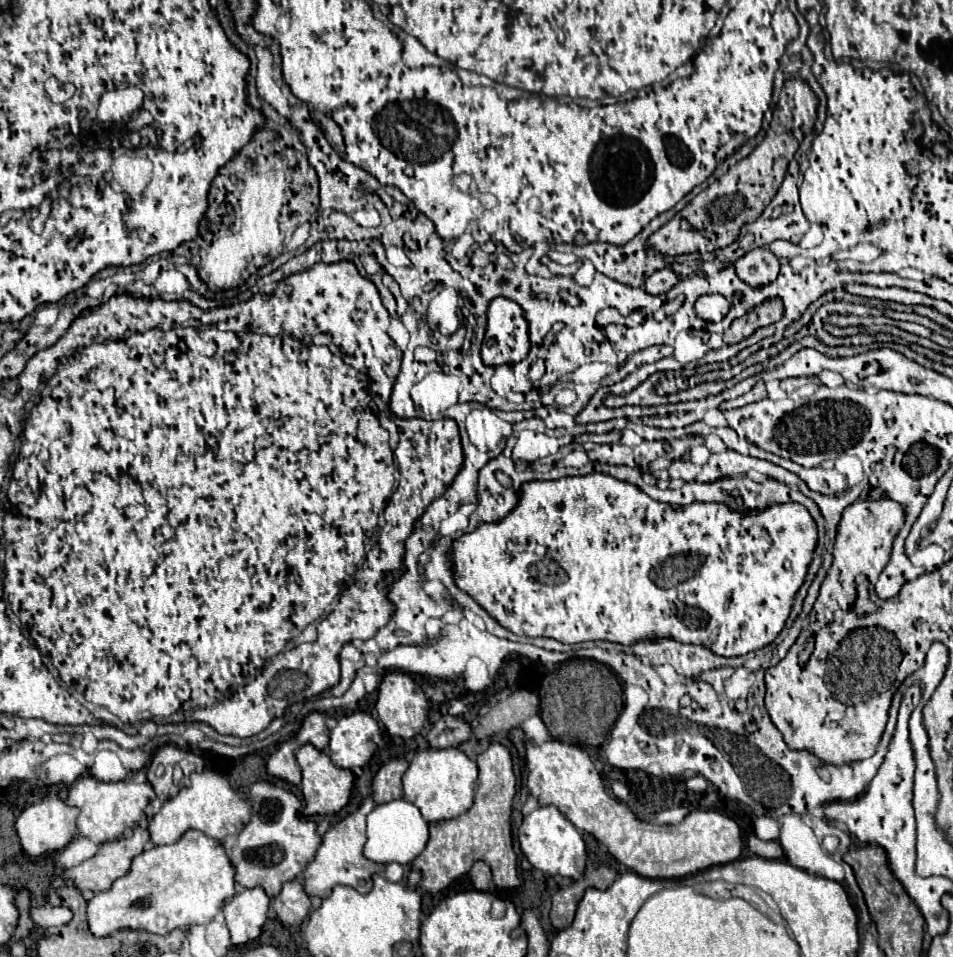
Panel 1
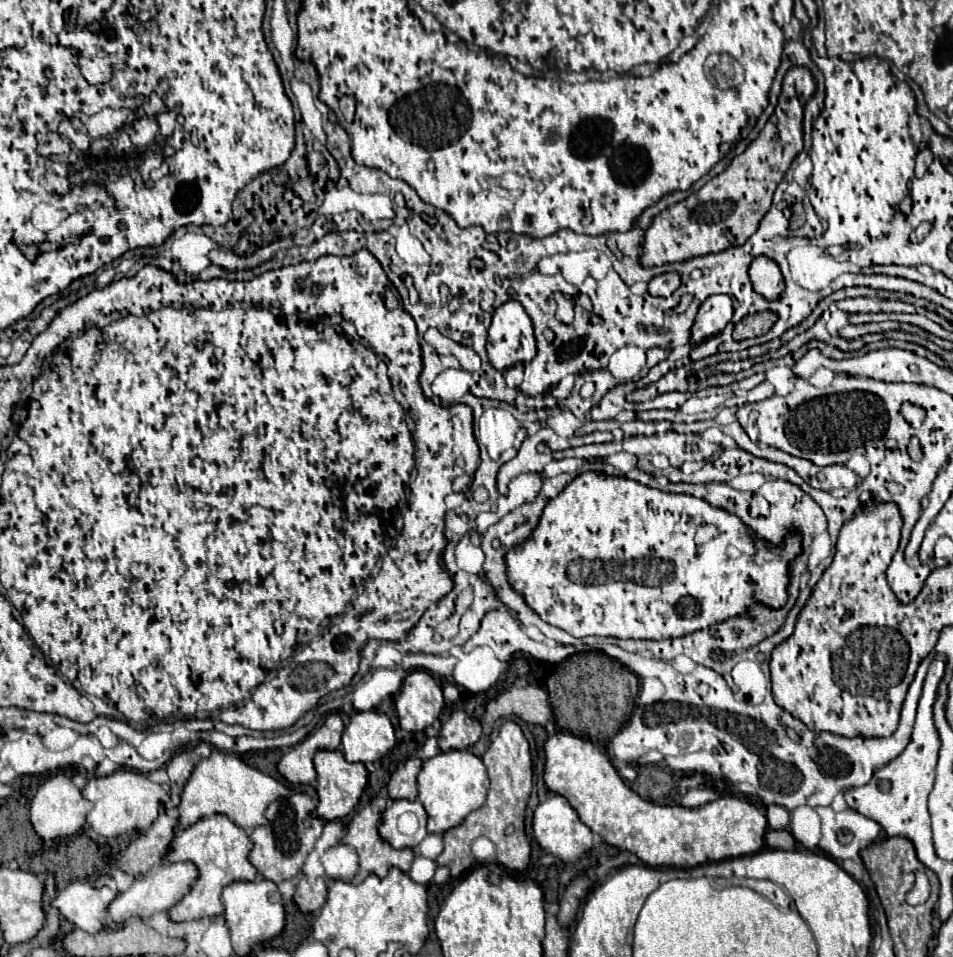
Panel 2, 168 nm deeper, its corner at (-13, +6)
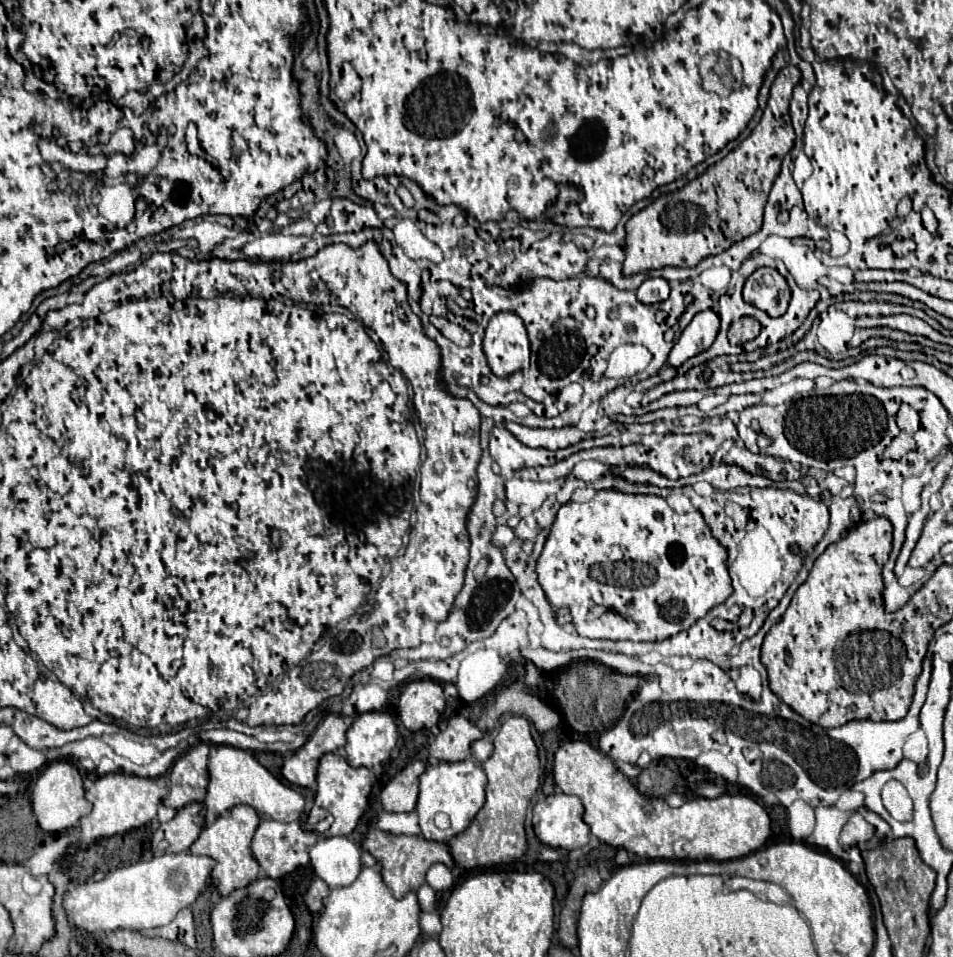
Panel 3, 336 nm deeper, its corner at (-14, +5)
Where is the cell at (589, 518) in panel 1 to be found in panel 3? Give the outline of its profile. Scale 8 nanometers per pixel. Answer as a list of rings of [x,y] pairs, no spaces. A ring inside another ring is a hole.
[[[610,489],[598,491],[588,503],[570,501],[560,507],[544,551],[538,557],[536,573],[548,601],[572,615],[580,635],[588,639],[664,641],[678,631],[688,629],[714,605],[728,599],[732,585],[726,569],[726,557],[726,549],[712,537],[698,511],[680,515],[672,511],[662,497],[624,495]]]

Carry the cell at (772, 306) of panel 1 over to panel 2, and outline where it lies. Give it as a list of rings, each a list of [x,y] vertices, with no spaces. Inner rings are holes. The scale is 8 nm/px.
[[[769,310],[757,312],[757,314],[749,314],[749,316],[745,316],[741,322],[735,324],[733,338],[735,338],[735,340],[745,340],[745,338],[761,336],[761,334],[765,334],[775,322],[777,322],[777,314],[775,314],[775,312],[769,312]]]

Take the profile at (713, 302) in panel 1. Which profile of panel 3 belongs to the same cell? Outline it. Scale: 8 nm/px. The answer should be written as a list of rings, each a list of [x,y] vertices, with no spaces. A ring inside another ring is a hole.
[[[708,309],[708,311],[698,313],[690,321],[690,325],[682,331],[680,339],[674,343],[674,347],[668,355],[668,363],[672,367],[680,367],[690,357],[706,351],[714,343],[718,329],[720,329],[720,319],[714,311]]]

